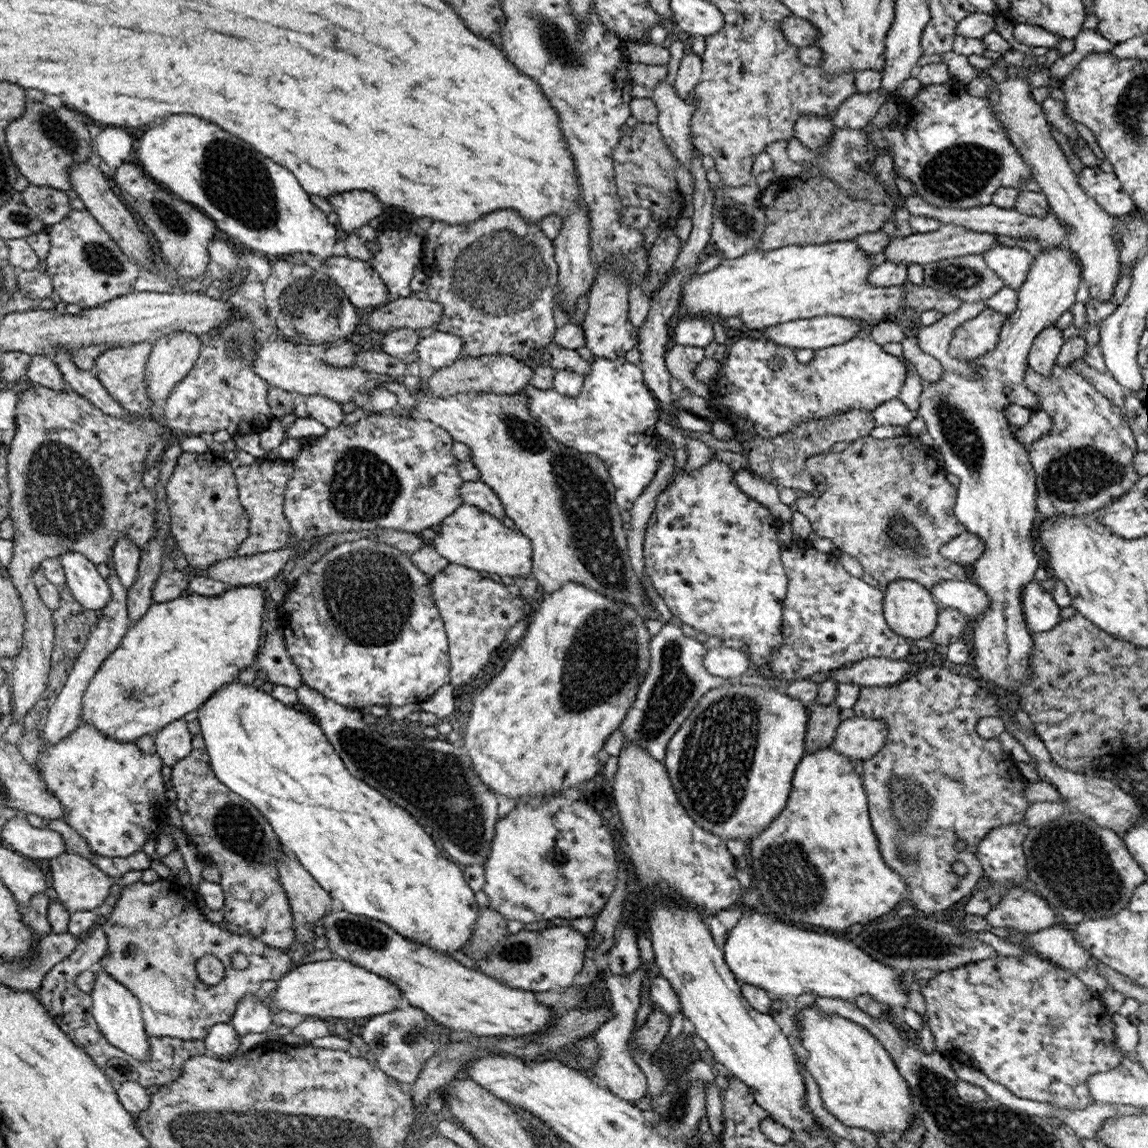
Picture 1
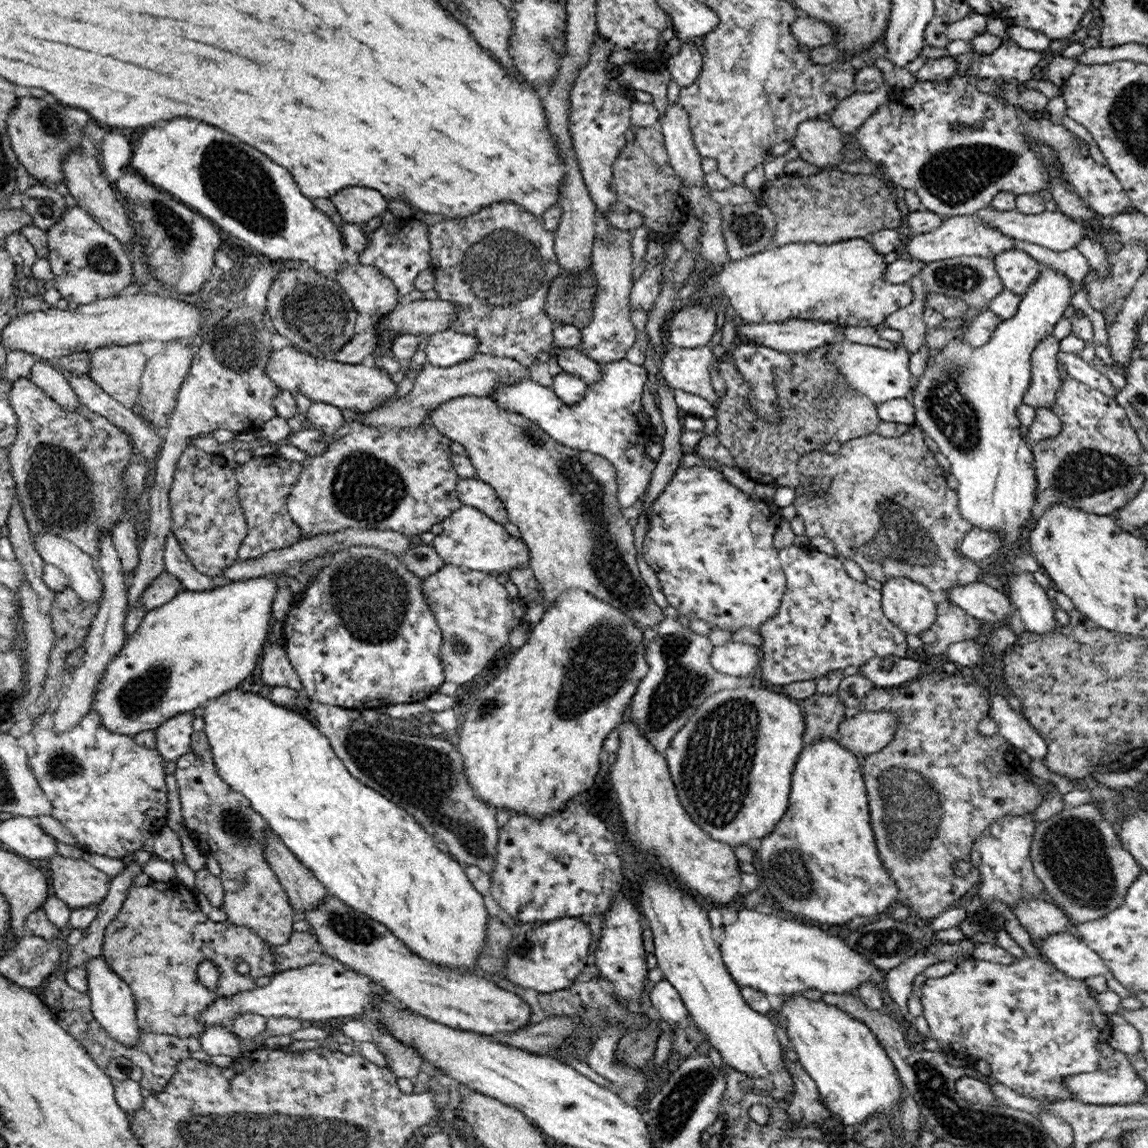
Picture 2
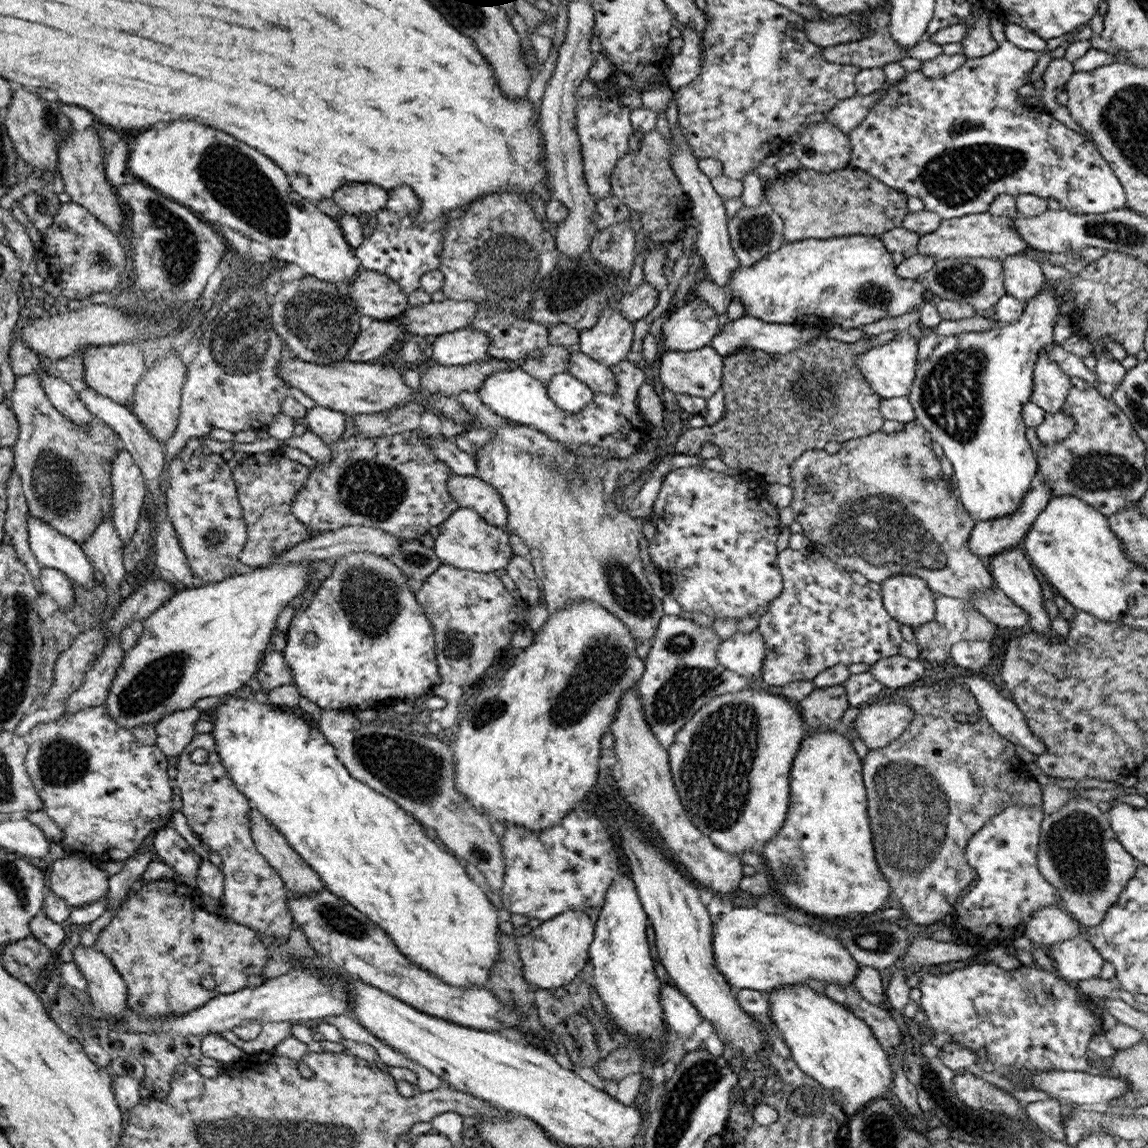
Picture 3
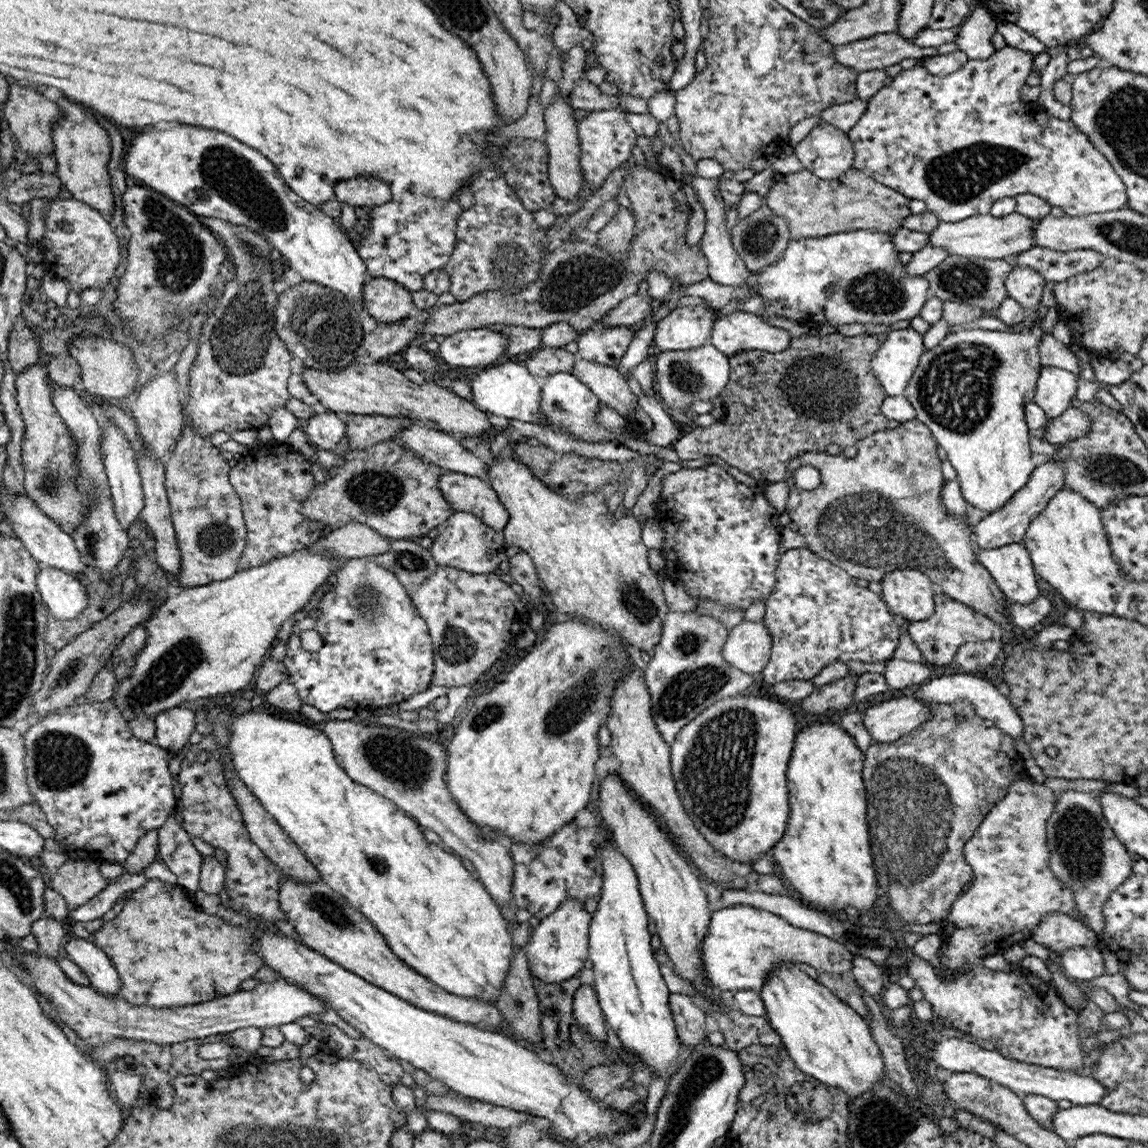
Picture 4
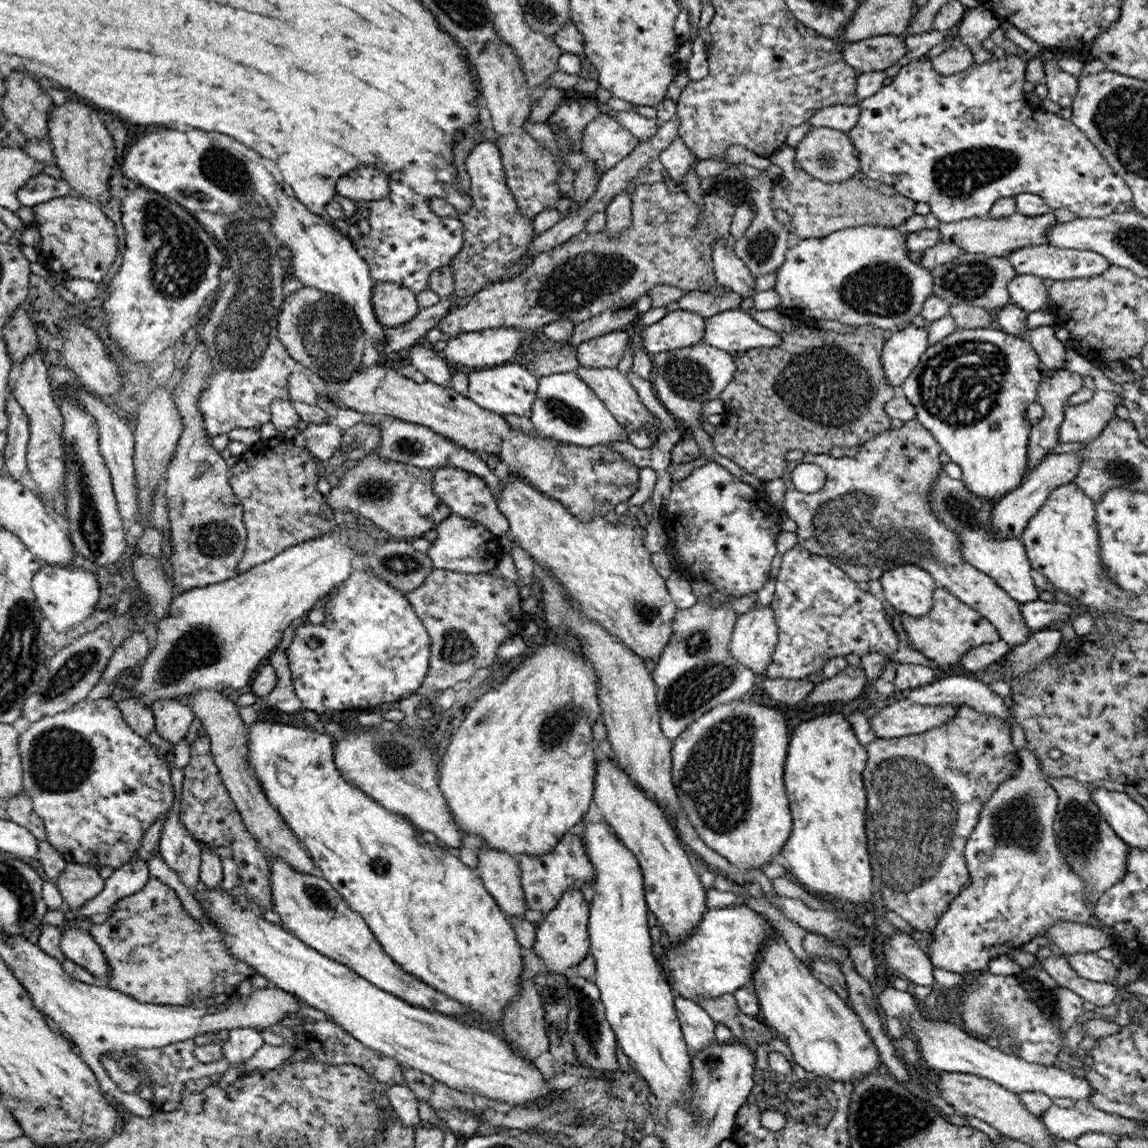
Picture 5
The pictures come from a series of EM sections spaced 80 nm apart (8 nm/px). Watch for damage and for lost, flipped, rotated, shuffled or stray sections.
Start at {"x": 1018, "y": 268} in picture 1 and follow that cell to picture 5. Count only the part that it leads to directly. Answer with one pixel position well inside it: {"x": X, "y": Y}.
{"x": 1028, "y": 291}

